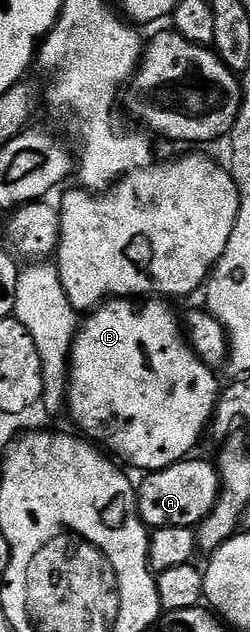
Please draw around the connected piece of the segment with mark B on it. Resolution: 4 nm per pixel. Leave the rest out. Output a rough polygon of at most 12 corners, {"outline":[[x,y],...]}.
{"outline":[[170,303],[80,323],[66,415],[144,473],[188,459],[221,395]]}

